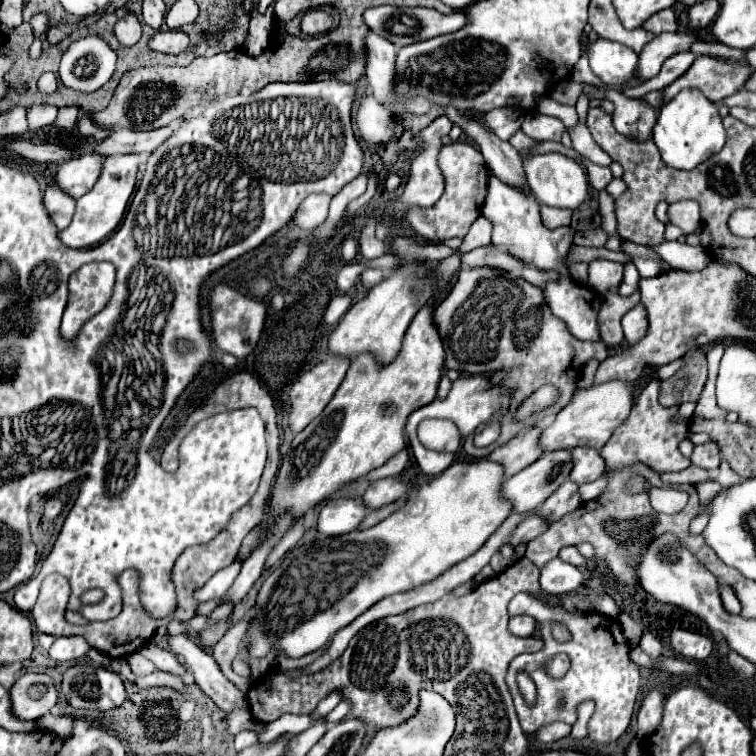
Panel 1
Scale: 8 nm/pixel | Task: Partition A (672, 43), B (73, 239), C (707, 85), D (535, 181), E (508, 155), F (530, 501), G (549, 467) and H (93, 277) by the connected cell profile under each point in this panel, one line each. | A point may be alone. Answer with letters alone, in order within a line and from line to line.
A
B
C
D
E
F G
H

